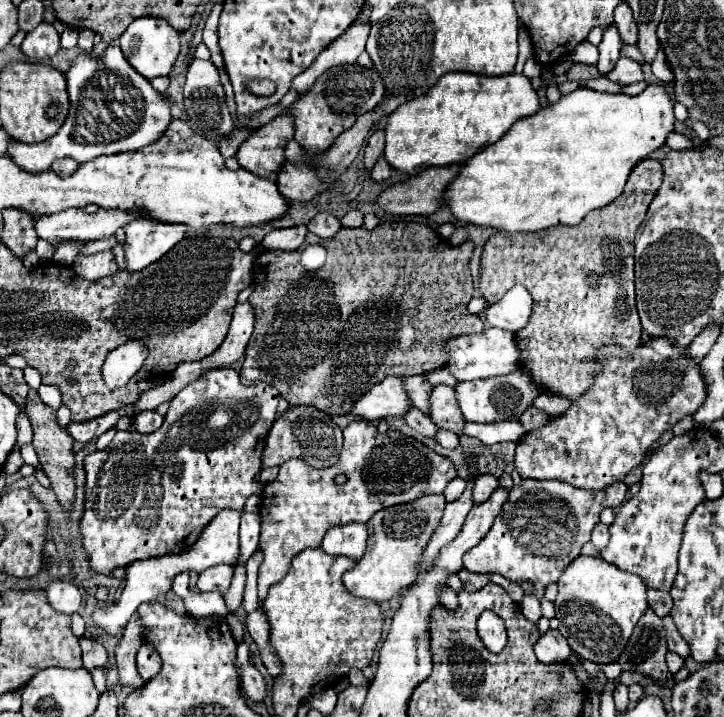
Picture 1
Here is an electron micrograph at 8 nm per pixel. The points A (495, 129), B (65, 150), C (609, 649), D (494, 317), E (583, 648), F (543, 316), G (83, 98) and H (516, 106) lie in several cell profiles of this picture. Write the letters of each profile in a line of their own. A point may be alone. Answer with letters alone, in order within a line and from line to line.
A H
B G
C E
D
F

